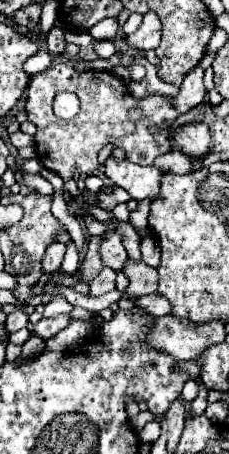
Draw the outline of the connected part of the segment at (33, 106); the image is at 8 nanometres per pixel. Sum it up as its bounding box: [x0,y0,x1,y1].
[26,63,180,181]

